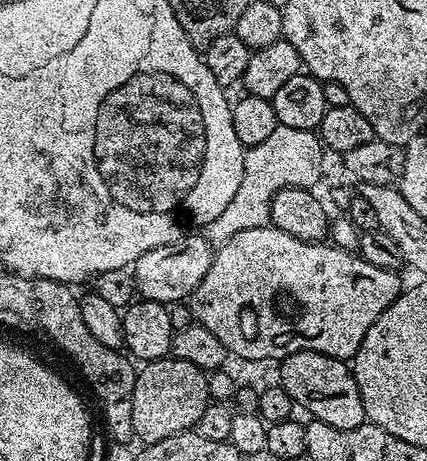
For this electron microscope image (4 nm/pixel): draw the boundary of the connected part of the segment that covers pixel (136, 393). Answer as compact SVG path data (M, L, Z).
M174 357L144 363L138 368L133 385L133 435L140 444L173 437L173 433L190 431L201 421L211 399L207 388L208 372Z

